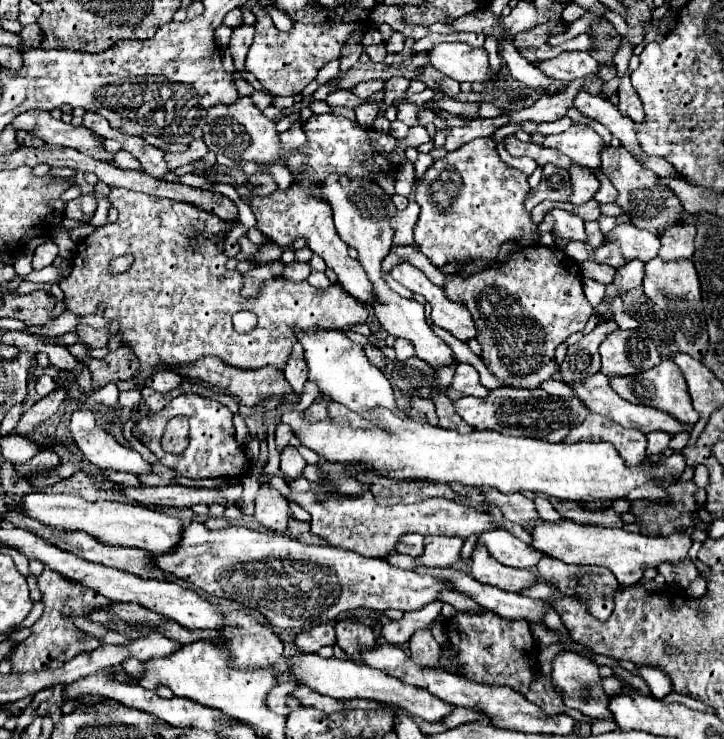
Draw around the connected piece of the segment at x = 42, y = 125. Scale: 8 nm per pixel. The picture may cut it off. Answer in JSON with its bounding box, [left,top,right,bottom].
[13,112,115,162]

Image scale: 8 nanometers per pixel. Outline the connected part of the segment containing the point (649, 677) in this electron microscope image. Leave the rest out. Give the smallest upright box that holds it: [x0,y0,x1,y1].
[635,666,673,698]

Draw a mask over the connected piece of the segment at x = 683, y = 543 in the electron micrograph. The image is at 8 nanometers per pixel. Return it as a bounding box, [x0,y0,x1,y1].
[531,520,693,586]

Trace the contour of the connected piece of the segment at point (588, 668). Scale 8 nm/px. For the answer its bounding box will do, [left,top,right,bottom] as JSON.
[551,652,611,720]

